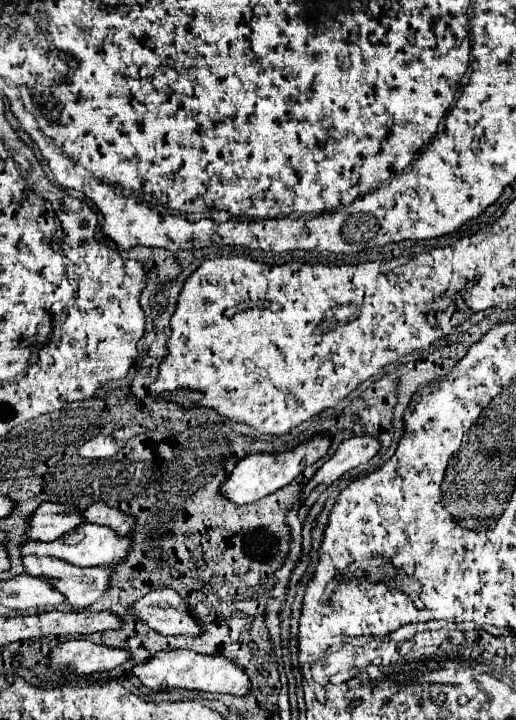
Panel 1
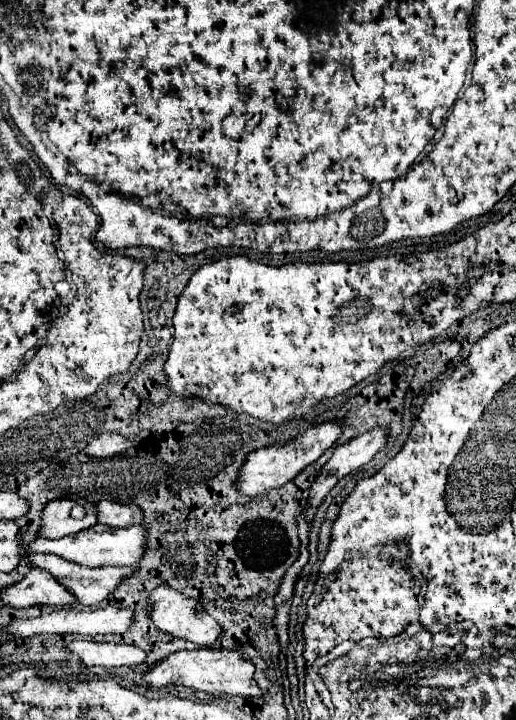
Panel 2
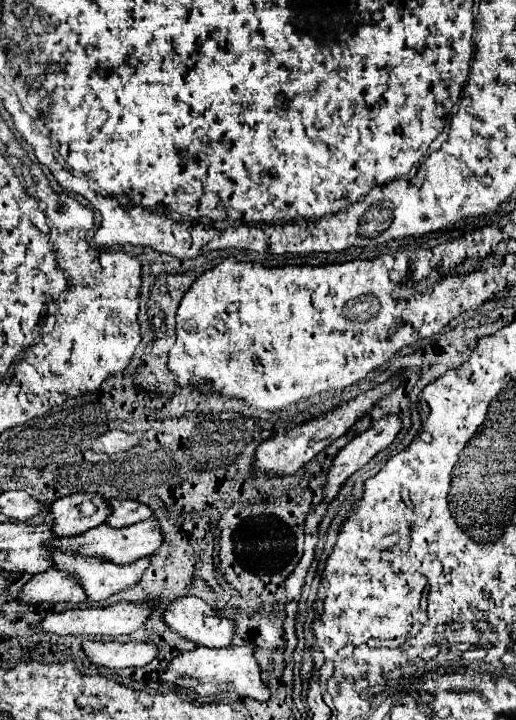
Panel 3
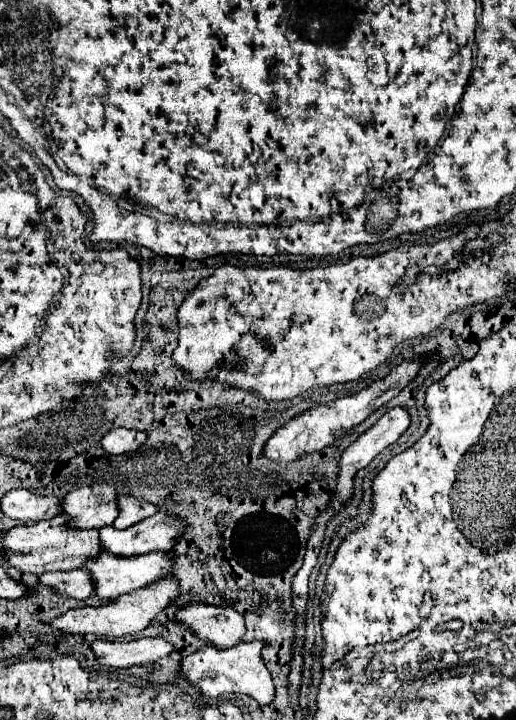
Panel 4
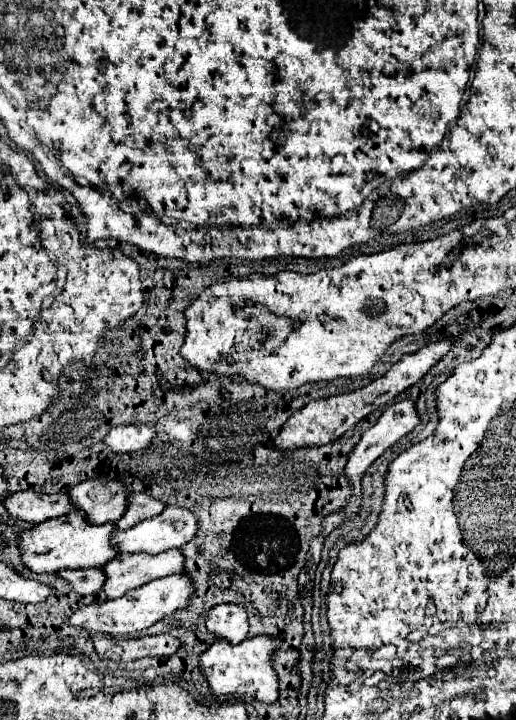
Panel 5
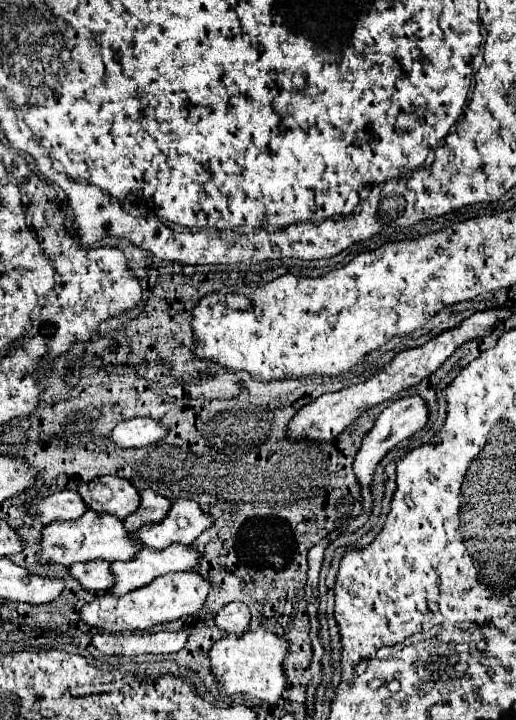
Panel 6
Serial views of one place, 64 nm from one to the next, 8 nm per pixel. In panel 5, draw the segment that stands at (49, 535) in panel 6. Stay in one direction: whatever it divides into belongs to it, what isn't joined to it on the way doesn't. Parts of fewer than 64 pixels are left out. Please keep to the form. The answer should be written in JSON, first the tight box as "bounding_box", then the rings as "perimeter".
{"bounding_box":[18,512,116,572],"perimeter":[[[70,512],[58,518],[50,518],[32,526],[30,530],[22,530],[18,538],[18,548],[22,562],[32,572],[58,572],[70,568],[98,568],[104,560],[112,560],[116,550],[108,544],[108,536],[112,534],[114,524],[88,524],[80,512]]]}

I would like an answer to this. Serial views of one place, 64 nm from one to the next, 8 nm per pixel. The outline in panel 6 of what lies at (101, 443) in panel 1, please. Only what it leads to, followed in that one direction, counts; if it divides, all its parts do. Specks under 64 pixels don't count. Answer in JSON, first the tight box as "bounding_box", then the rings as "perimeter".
{"bounding_box":[110,418,166,448],"perimeter":[[[132,418],[132,420],[120,422],[112,430],[110,440],[118,448],[142,448],[162,440],[164,434],[166,434],[166,428],[160,422],[150,418]]]}

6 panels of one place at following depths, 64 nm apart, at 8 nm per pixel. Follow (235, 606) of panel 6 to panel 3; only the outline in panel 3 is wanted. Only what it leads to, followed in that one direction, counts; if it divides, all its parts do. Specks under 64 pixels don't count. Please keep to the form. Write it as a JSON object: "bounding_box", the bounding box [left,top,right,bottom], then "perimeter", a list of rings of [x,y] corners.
{"bounding_box":[162,596,234,648],"perimeter":[[[182,596],[170,602],[162,614],[162,622],[182,638],[208,648],[230,646],[234,636],[232,622],[220,618],[214,608],[196,596]]]}

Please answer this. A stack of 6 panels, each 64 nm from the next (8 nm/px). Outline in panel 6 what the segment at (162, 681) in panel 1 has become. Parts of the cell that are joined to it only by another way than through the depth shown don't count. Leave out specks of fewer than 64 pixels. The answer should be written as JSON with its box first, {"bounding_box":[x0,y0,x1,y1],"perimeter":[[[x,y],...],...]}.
{"bounding_box":[210,630,288,704],"perimeter":[[[266,630],[246,632],[242,638],[224,636],[210,648],[210,670],[220,686],[222,696],[230,694],[252,694],[254,698],[276,704],[280,698],[286,678],[282,672],[282,658],[286,654],[288,642]]]}

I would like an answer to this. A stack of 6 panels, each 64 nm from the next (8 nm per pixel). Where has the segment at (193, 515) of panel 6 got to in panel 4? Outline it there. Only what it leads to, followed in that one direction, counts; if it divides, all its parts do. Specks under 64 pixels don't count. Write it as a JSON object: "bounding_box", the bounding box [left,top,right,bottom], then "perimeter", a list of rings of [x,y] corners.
{"bounding_box":[98,512,182,558],"perimeter":[[[156,512],[130,528],[116,530],[112,526],[104,526],[98,530],[98,534],[100,548],[104,552],[118,558],[128,558],[148,552],[168,552],[182,534],[182,522],[166,516],[164,512]]]}

